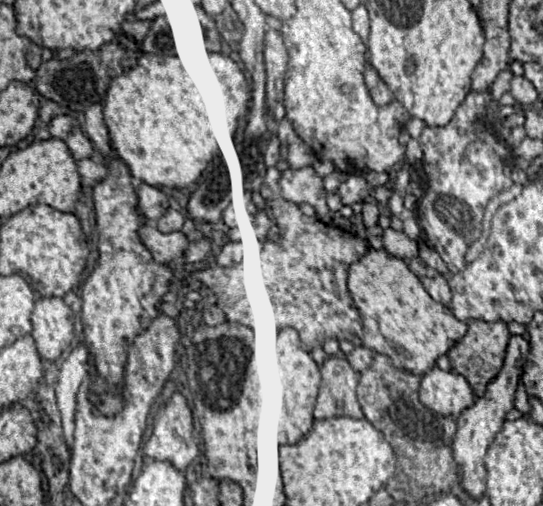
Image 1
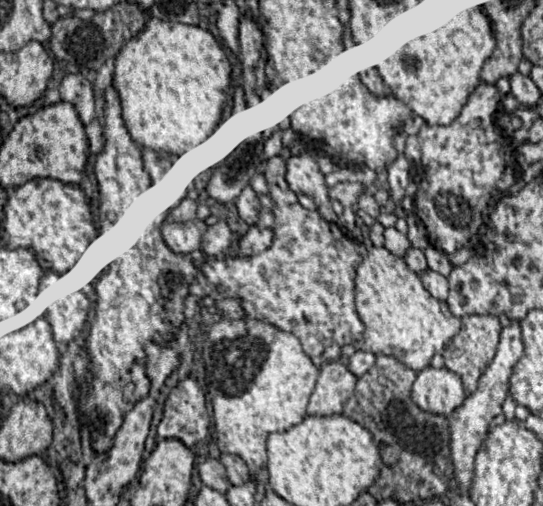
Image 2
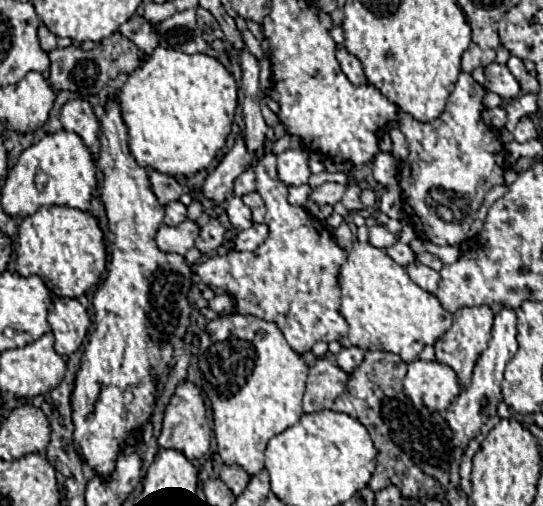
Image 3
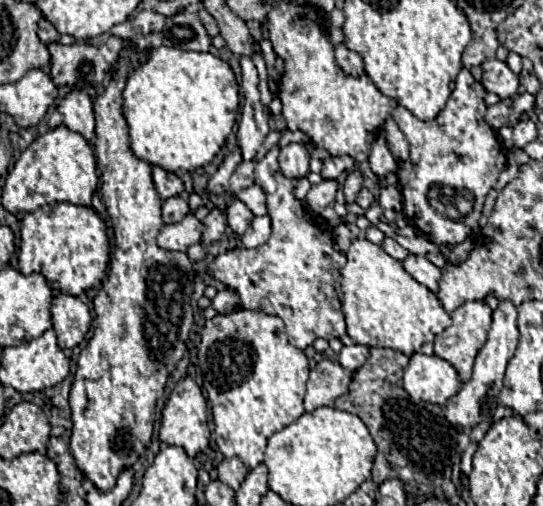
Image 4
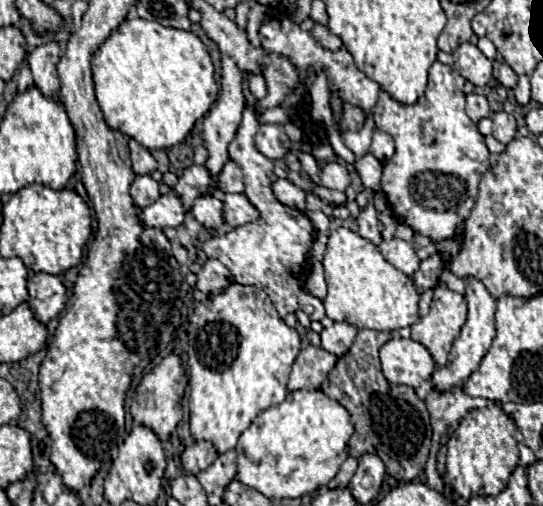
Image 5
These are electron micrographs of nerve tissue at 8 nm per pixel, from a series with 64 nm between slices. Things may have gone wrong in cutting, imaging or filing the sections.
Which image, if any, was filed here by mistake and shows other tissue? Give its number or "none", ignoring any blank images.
none

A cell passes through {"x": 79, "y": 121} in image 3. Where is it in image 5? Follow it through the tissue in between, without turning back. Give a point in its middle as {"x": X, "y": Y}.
{"x": 43, "y": 62}

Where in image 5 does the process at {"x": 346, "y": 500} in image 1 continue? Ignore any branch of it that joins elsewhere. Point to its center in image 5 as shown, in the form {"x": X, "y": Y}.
{"x": 293, "y": 451}

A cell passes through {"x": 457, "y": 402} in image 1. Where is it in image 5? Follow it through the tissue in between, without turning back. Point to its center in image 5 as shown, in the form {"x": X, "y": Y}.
{"x": 406, "y": 363}

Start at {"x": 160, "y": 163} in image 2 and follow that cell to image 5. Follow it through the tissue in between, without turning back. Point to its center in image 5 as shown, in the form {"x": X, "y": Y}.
{"x": 143, "y": 163}

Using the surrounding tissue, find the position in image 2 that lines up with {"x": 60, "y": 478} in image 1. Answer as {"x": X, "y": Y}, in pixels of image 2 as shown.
{"x": 75, "y": 477}

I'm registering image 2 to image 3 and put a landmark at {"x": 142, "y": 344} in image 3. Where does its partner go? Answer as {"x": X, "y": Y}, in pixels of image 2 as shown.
{"x": 144, "y": 334}

